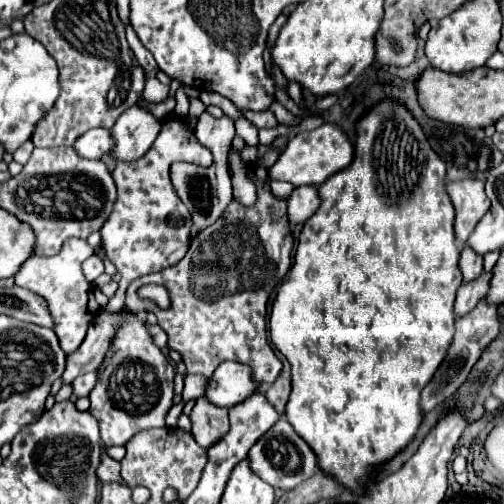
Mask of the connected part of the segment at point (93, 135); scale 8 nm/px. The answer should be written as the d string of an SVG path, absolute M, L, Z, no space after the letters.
M90 129L76 141L74 149L84 159L102 159L104 155L108 155L112 145L114 141L108 129Z

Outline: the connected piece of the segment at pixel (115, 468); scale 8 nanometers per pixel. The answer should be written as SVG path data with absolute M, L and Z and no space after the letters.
M102 453L102 463L98 467L98 477L102 483L110 483L110 481L120 481L120 463L110 459L106 453Z

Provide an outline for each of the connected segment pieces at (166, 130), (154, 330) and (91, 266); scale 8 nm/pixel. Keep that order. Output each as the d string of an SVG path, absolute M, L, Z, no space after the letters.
M172 113L162 119L160 135L156 137L154 145L150 147L150 151L144 157L140 157L134 163L118 163L112 171L112 179L116 183L118 197L116 197L116 205L114 205L112 213L108 215L108 221L104 221L100 233L102 233L102 243L106 249L106 255L114 263L114 267L122 275L122 279L118 283L118 291L114 293L114 297L110 297L108 303L100 307L100 311L104 311L104 313L114 313L124 307L126 287L136 277L172 267L188 251L190 213L188 213L186 205L174 193L174 187L172 187L170 175L168 175L170 163L174 163L174 161L210 165L212 153L196 139L190 125Z
M148 325L148 329L150 329L150 333L152 333L154 343L156 343L162 351L168 353L168 337L166 337L166 333L164 333L162 329L158 329L158 327L152 327L152 325Z
M90 257L90 259L86 259L86 261L84 261L84 265L82 265L82 273L84 273L84 277L92 283L98 275L102 275L102 273L104 273L102 259L100 259L100 257Z

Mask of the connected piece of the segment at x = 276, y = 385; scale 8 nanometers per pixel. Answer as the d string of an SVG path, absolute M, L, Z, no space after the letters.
M284 369L278 379L266 389L264 393L268 397L268 401L274 405L274 409L284 415L284 407L288 403L288 397L290 397L290 371Z

